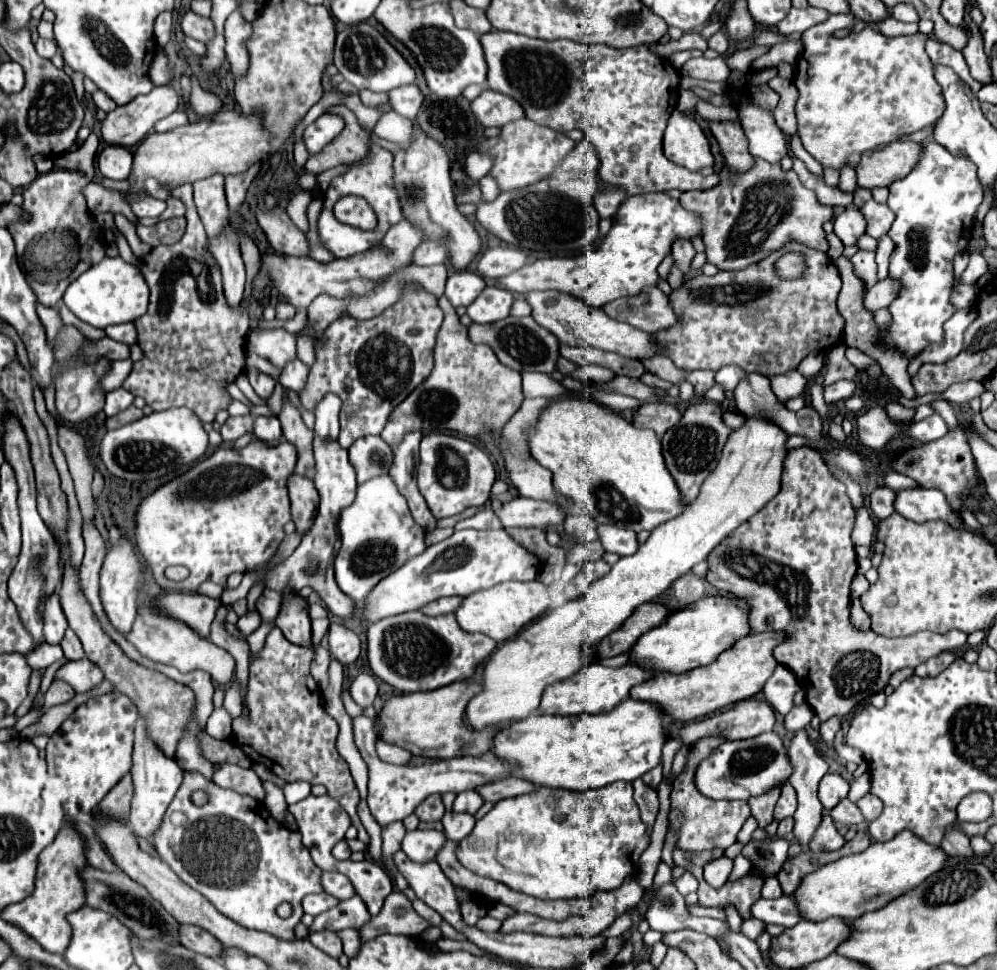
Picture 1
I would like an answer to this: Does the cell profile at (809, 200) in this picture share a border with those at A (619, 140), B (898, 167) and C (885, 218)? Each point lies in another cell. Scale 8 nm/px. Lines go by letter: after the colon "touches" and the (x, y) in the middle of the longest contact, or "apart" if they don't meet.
A: touches (703, 188)
B: apart
C: apart

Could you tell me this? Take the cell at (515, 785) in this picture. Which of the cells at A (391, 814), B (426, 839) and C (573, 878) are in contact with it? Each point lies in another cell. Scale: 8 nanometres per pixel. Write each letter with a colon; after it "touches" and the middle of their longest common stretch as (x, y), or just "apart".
A: touches (492, 781)
B: apart
C: touches (515, 796)

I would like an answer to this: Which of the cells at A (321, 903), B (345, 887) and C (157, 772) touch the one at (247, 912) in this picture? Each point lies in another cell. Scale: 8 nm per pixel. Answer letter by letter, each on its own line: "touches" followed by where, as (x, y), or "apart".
A: touches (305, 896)
B: touches (321, 882)
C: touches (168, 805)

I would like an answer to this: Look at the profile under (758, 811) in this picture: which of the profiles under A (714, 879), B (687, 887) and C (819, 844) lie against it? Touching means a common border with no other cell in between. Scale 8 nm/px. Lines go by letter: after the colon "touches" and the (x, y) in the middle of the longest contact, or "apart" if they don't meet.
A: apart
B: apart
C: apart

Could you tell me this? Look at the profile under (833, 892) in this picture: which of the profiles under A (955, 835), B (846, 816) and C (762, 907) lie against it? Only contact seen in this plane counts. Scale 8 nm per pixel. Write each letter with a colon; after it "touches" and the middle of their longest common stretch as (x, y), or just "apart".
A: touches (946, 853)
B: apart
C: touches (796, 907)

